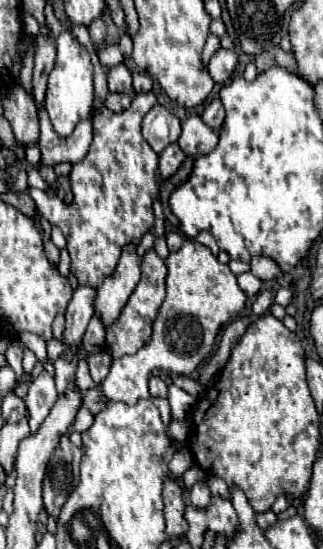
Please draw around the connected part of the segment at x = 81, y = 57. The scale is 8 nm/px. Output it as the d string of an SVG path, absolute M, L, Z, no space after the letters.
M64 29L56 37L56 49L58 49L56 65L48 77L48 89L46 89L46 109L54 125L54 131L60 137L68 137L78 125L78 121L82 119L82 115L90 113L90 107L94 101L94 85L92 85L94 67L92 67L88 49L68 29Z

